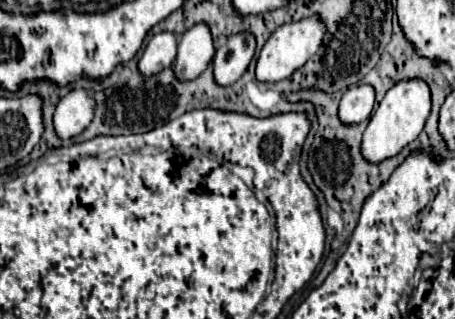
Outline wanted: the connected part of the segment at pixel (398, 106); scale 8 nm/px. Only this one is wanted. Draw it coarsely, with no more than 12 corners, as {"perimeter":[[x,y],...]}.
{"perimeter":[[420,77],[398,81],[362,139],[380,163],[424,129],[432,97]]}

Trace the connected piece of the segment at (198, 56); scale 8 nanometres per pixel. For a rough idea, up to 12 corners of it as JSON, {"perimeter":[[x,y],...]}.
{"perimeter":[[208,25],[182,35],[174,61],[180,81],[196,79],[214,57]]}

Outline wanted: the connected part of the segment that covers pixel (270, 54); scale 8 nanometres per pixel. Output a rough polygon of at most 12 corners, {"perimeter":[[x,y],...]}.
{"perimeter":[[318,15],[280,25],[260,51],[258,81],[290,77],[322,45]]}

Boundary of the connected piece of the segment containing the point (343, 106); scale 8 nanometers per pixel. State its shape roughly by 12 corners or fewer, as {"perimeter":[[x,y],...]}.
{"perimeter":[[372,85],[350,87],[340,101],[340,119],[360,123],[374,109]]}

